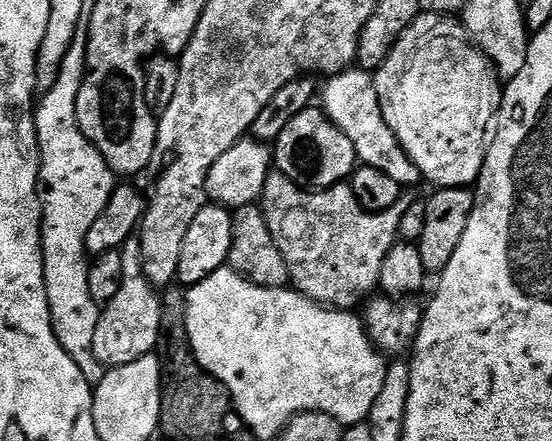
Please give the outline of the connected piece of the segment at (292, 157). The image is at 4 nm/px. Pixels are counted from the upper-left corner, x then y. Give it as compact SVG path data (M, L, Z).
M309 107L302 110L278 135L274 143L274 165L282 175L286 175L302 189L315 191L329 189L347 182L358 168L358 158L354 143L346 139L344 132L325 115L323 108Z

